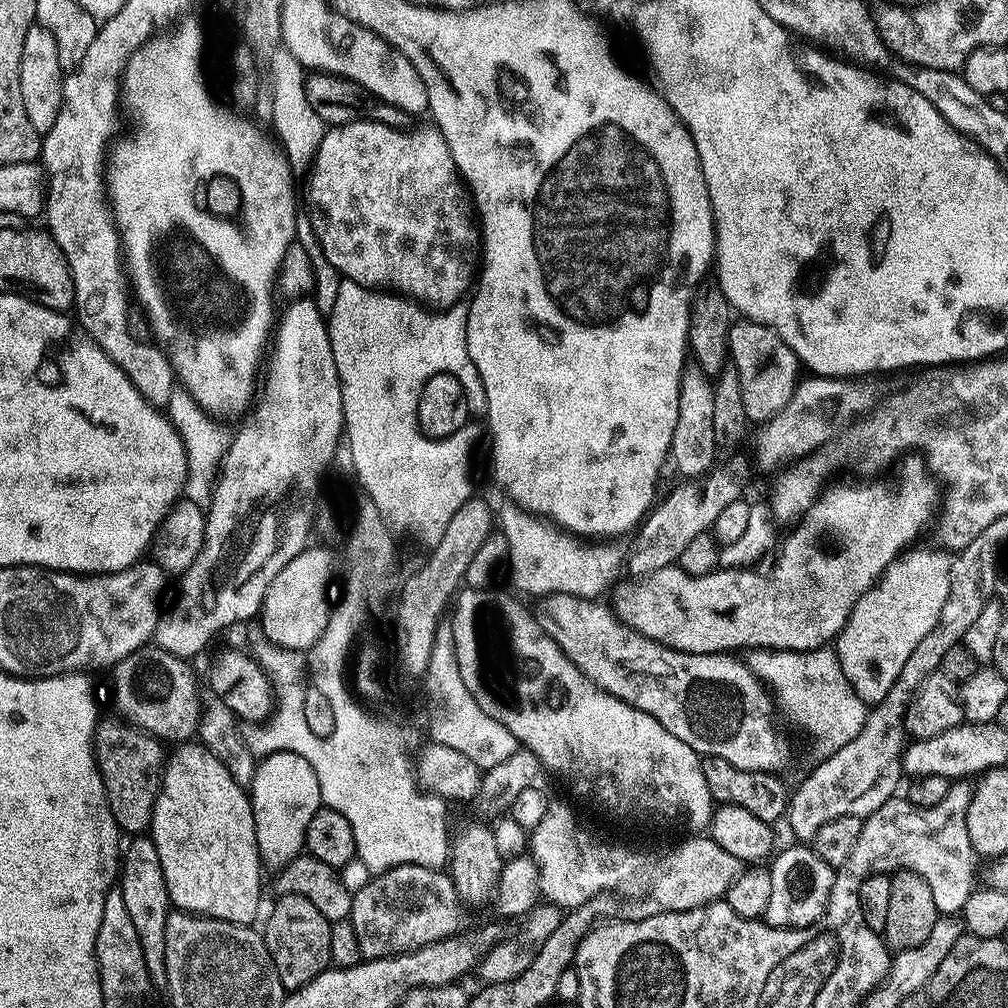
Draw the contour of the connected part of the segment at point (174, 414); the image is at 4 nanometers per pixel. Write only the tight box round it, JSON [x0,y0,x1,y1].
[166,388,231,507]

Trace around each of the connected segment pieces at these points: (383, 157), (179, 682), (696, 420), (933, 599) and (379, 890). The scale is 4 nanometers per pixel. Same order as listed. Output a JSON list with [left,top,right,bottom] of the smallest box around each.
[[306,120,482,306],[111,646,202,742],[670,366,718,478],[834,546,953,706],[351,864,464,960]]

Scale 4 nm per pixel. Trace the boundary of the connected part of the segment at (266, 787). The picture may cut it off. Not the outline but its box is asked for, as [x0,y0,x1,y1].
[250,752,322,865]

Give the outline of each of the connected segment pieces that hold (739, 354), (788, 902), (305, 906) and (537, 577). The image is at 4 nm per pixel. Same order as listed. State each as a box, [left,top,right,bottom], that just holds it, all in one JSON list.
[[728,318,802,421],[763,847,836,928],[262,894,332,993],[498,502,622,600]]

